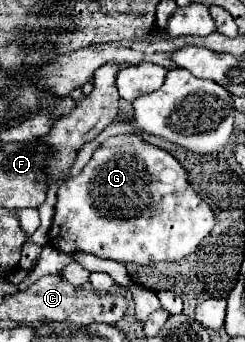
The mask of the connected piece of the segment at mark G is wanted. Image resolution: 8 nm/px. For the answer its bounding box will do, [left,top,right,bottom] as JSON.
[49,135,215,265]

